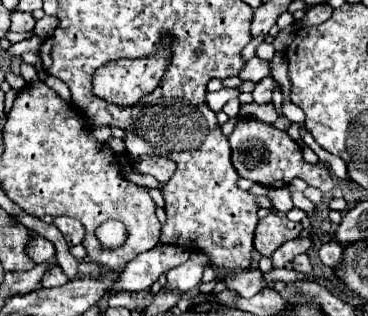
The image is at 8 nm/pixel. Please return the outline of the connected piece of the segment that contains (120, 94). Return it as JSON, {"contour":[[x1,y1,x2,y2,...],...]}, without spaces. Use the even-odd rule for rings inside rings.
{"contour":[[165,34,161,38,161,48,157,48,157,52,153,52,153,56,147,58,137,58,137,60,113,60,105,66,101,66,95,74,93,74,93,94,109,100,113,104,119,106,133,106,137,104,143,96,147,96,149,92,153,92,159,84,159,80,165,74,165,68,169,66,169,56,171,56,171,48,169,48,169,40,173,40,169,34]]}

